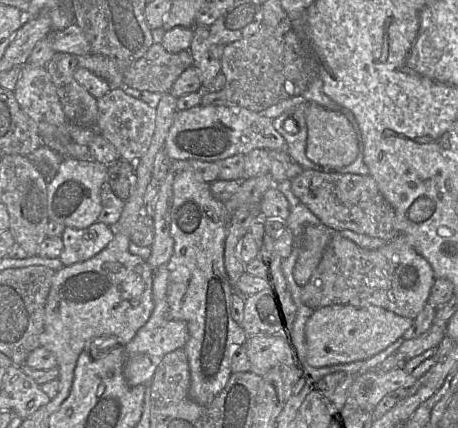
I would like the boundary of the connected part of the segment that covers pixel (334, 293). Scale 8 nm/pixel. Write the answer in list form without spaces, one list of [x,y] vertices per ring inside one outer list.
[[[335,232],[321,262],[302,289],[302,302],[314,309],[334,303],[359,307],[374,305],[415,319],[427,304],[434,281],[430,263],[416,251],[404,234],[399,234],[382,248],[369,250]]]

